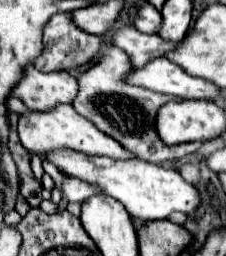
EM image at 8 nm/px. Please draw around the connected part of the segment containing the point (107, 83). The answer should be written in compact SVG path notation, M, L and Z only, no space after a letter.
M107 46L103 50L103 56L97 60L95 66L91 66L85 72L79 72L75 78L79 82L79 94L75 96L73 108L83 118L91 120L101 132L115 138L125 150L133 152L137 158L153 164L161 164L165 160L175 160L185 154L197 152L201 148L201 142L189 142L189 144L177 144L177 146L165 146L155 136L155 114L161 104L169 101L180 102L177 96L165 96L151 92L147 88L129 86L123 82L123 74L131 70L131 62L127 54L115 46Z

